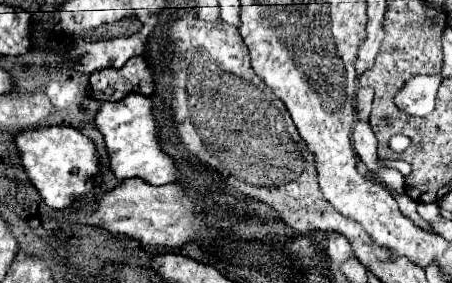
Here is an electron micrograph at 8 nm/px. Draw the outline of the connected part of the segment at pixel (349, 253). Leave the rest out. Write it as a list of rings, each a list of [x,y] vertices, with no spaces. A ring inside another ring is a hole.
[[[327,233],[327,255],[333,259],[335,265],[349,261],[353,257],[353,249],[349,241],[339,233]]]

